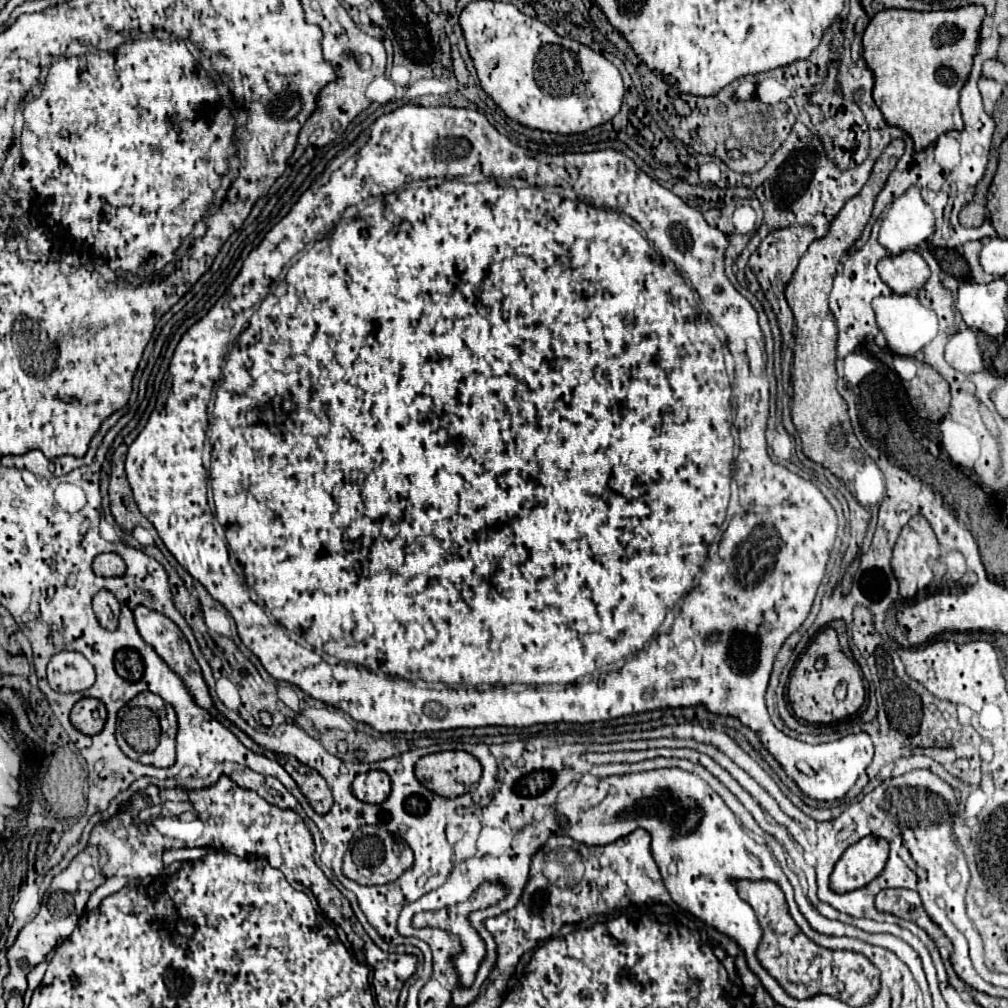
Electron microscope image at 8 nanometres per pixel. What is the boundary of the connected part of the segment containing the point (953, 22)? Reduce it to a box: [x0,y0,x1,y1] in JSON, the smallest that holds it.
[864,5,984,151]

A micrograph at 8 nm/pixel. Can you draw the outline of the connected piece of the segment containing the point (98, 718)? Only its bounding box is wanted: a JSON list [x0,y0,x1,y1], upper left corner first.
[70,697,106,735]

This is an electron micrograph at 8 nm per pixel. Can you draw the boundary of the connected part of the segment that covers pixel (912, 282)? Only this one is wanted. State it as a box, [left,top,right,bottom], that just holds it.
[878,249,930,295]

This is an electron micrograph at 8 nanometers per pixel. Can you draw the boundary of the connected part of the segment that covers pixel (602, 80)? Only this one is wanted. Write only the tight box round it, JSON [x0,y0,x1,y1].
[460,3,624,135]

